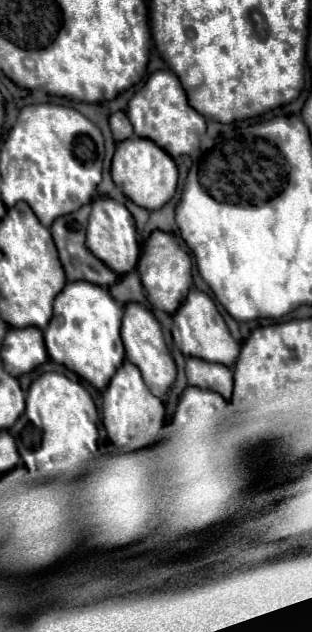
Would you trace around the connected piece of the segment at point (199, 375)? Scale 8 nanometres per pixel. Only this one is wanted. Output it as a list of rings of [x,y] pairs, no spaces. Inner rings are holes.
[[[190,357],[186,361],[186,377],[188,377],[188,385],[212,389],[220,393],[226,401],[232,395],[232,371],[218,363],[206,363]]]

